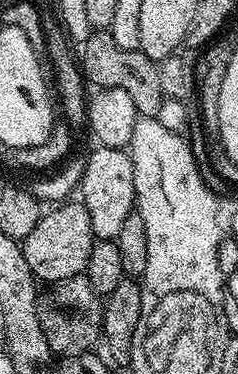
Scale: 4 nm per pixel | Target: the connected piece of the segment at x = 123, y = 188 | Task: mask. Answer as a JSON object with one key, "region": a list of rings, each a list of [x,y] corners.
{"region":[[[95,146],[85,157],[87,165],[77,189],[78,195],[83,195],[80,196],[81,203],[89,210],[89,224],[93,226],[96,240],[114,240],[121,234],[129,214],[136,211],[130,151]]]}

